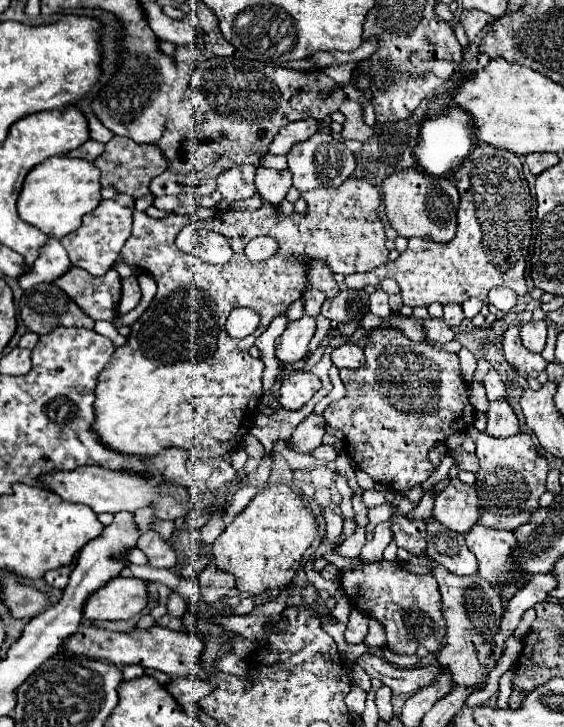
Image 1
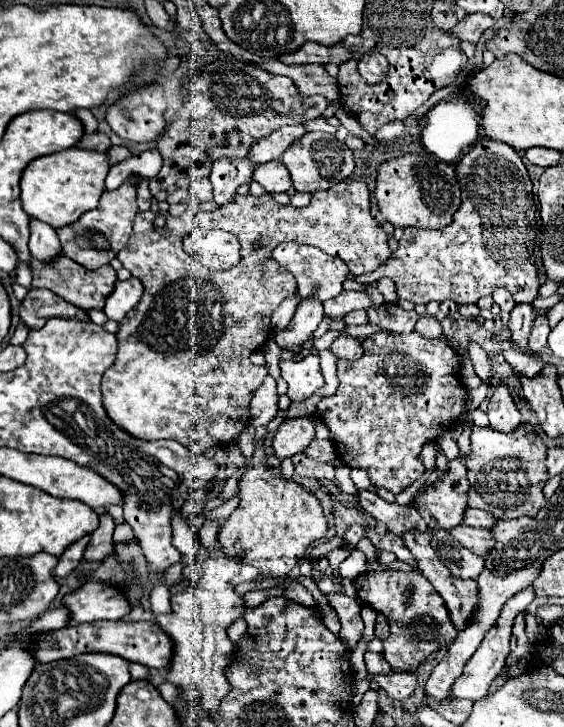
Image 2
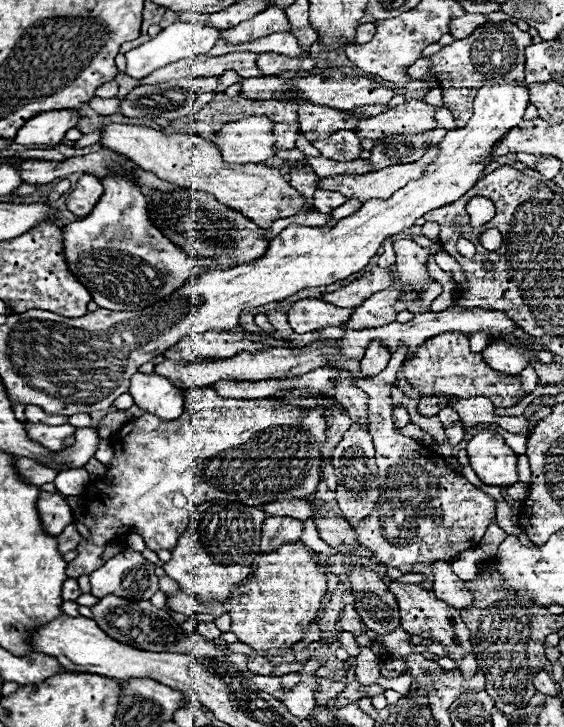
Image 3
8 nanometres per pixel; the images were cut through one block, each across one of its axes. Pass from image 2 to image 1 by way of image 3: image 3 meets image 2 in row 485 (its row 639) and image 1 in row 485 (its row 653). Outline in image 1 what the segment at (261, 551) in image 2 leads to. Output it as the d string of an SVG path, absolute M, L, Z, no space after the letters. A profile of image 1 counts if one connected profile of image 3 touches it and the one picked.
M266 484L252 502L226 526L212 544L214 564L236 576L236 588L250 596L270 590L270 600L282 586L290 586L302 556L318 536L318 522L304 500L284 484Z

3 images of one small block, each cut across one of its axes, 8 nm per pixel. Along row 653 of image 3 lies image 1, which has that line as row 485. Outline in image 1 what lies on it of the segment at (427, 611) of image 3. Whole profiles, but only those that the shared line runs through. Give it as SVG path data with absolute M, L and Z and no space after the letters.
M450 480L450 484L434 498L432 518L454 532L470 530L478 520L478 498L474 486Z

